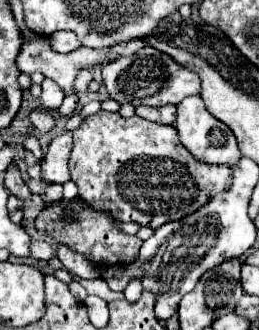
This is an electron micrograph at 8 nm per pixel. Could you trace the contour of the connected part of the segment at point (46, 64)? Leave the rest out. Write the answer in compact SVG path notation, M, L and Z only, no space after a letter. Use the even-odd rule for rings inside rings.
M39 37L31 43L23 43L21 53L17 57L17 67L21 73L32 74L33 71L42 72L46 78L53 79L65 95L73 95L75 93L75 79L79 75L81 69L93 69L93 67L101 67L111 63L113 59L109 57L107 49L89 49L89 47L79 47L67 55L53 51L50 47L47 37Z

